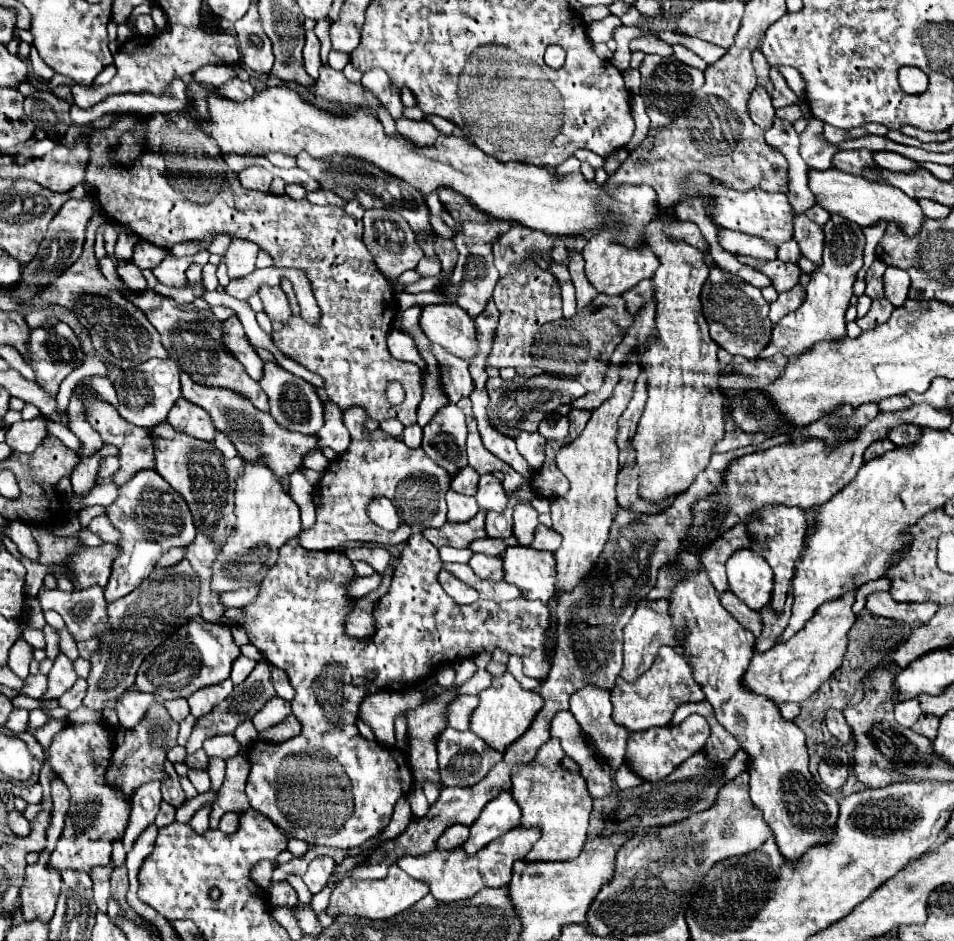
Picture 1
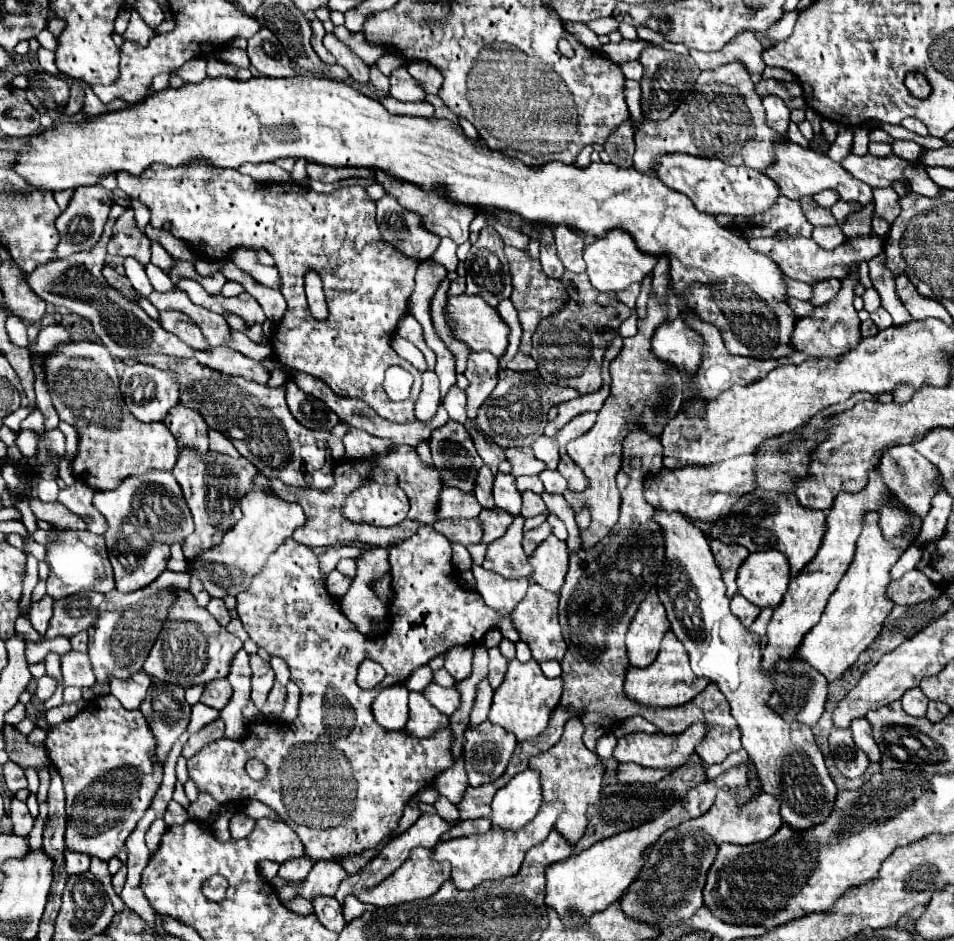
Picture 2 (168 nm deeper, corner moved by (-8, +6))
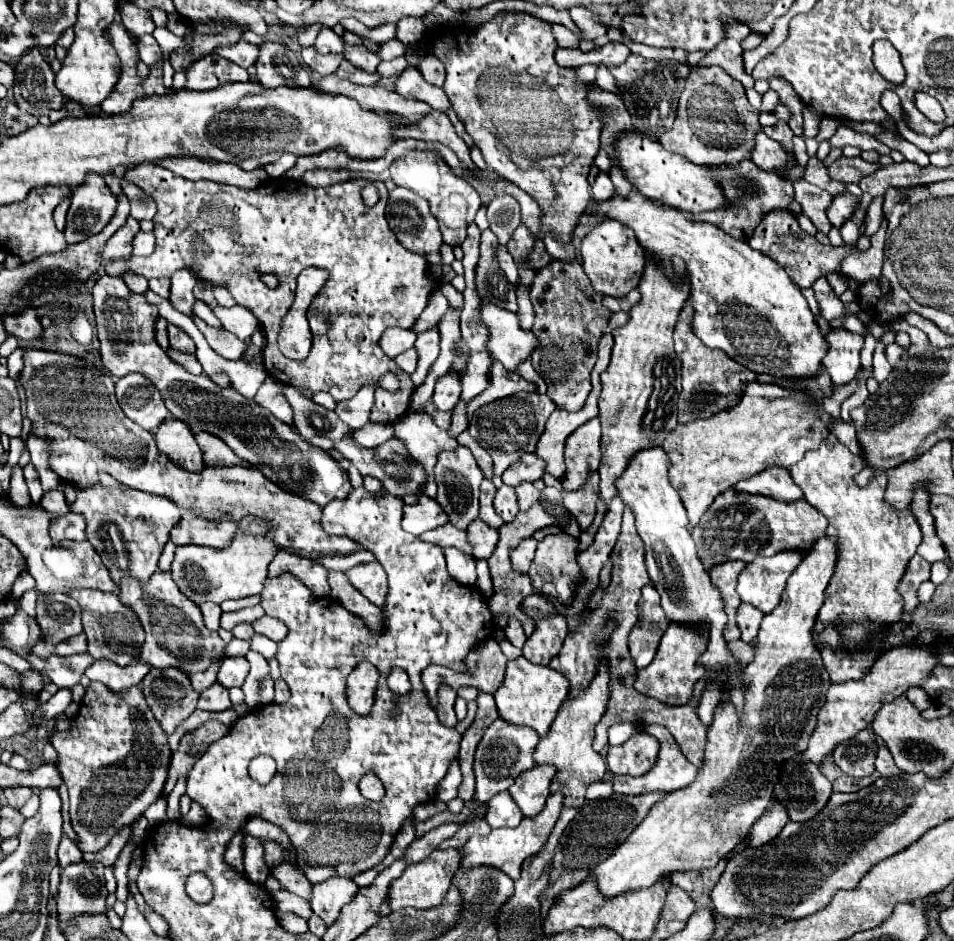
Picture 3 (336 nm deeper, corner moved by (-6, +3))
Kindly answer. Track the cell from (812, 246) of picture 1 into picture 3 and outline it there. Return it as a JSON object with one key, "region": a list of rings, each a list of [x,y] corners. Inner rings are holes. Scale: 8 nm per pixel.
{"region":[[[806,180],[794,182],[794,190],[796,190],[794,198],[802,206],[802,214],[806,214],[822,234],[828,234],[832,224],[828,222],[826,210],[832,204],[832,196],[826,190],[818,188]]]}

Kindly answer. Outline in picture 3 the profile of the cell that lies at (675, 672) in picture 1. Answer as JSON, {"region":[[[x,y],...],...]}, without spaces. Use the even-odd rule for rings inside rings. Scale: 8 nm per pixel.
{"region":[[[670,622],[668,630],[660,640],[660,648],[656,658],[644,670],[638,670],[638,678],[634,688],[646,696],[652,696],[664,704],[686,704],[694,684],[704,676],[704,666],[700,666],[700,656],[704,652],[704,634],[696,634],[696,630],[688,630],[688,626],[676,626]]]}

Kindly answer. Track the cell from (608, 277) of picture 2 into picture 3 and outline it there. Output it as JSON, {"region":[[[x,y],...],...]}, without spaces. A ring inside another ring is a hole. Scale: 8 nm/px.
{"region":[[[612,218],[598,222],[588,232],[588,236],[582,240],[580,256],[582,256],[582,268],[590,278],[594,290],[608,296],[618,296],[618,298],[626,296],[630,290],[638,286],[644,272],[644,262],[646,262],[646,254],[644,250],[640,250],[632,230],[628,230],[628,226]]]}

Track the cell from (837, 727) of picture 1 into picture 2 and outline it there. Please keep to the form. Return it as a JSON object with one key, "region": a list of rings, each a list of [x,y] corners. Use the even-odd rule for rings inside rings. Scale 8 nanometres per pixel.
{"region":[[[854,719],[850,729],[852,729],[852,737],[854,737],[856,747],[862,749],[870,757],[870,761],[880,761],[880,749],[872,739],[870,723],[866,719]]]}

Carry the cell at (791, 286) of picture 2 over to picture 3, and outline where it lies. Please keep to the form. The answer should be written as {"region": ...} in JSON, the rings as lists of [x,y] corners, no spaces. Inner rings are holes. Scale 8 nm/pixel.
{"region":[[[822,278],[822,280],[816,280],[816,300],[818,300],[818,306],[822,310],[822,316],[832,322],[836,318],[844,318],[846,316],[846,308],[844,304],[840,302],[840,298],[834,294],[834,290],[830,288],[828,280]]]}

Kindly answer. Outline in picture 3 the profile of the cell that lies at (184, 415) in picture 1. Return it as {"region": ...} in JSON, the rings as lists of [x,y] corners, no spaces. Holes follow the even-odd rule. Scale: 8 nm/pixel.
{"region":[[[166,418],[158,432],[154,434],[158,450],[166,454],[176,466],[190,470],[190,472],[200,472],[204,468],[202,462],[202,452],[192,436],[192,430],[188,424],[176,420],[176,418]]]}

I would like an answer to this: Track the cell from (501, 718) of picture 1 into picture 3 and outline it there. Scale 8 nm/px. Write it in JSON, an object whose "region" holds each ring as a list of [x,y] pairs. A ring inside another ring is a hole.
{"region":[[[524,656],[518,660],[508,662],[506,668],[506,680],[494,694],[496,706],[500,712],[500,718],[512,724],[524,724],[534,728],[540,736],[548,734],[548,728],[552,724],[552,718],[556,718],[556,712],[560,710],[560,704],[566,700],[570,690],[570,684],[564,674],[552,670],[550,666],[536,666],[528,662]]]}

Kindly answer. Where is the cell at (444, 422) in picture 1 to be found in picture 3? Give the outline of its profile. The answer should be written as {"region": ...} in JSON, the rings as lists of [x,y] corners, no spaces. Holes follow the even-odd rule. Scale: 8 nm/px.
{"region":[[[458,446],[452,452],[442,452],[436,464],[436,482],[438,482],[438,496],[436,502],[440,502],[442,510],[448,514],[450,524],[454,524],[460,530],[466,530],[470,522],[478,518],[478,498],[476,490],[480,488],[482,482],[482,470],[478,468],[474,456],[466,446]]]}

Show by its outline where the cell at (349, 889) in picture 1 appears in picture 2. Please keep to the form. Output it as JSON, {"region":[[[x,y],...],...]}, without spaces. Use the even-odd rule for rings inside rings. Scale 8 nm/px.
{"region":[[[416,847],[412,851],[412,855],[406,859],[406,863],[402,863],[402,867],[398,871],[394,871],[388,879],[384,879],[376,887],[360,891],[356,895],[356,899],[360,899],[362,903],[376,905],[376,907],[390,907],[390,905],[400,905],[400,903],[426,899],[426,897],[434,895],[440,889],[440,885],[444,883],[444,875],[446,875],[446,881],[450,879],[450,863],[436,863],[436,861],[430,859],[430,853],[432,853],[430,849]]]}

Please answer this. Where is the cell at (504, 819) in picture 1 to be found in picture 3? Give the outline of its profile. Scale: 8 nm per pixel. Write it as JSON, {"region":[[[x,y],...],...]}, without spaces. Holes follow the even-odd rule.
{"region":[[[534,766],[516,778],[510,786],[512,798],[524,812],[524,816],[534,816],[544,808],[544,802],[550,794],[550,782],[556,774],[556,766]]]}

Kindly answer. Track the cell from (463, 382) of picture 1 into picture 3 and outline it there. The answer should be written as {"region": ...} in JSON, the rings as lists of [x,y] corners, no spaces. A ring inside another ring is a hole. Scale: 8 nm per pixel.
{"region":[[[494,362],[492,368],[490,368],[490,384],[488,388],[476,396],[470,404],[468,404],[468,418],[472,416],[472,412],[488,402],[494,402],[494,400],[500,400],[500,398],[508,398],[512,394],[518,394],[518,392],[536,392],[536,384],[524,380],[520,374],[516,372],[508,372],[504,370],[504,366],[500,366],[500,362]]]}

